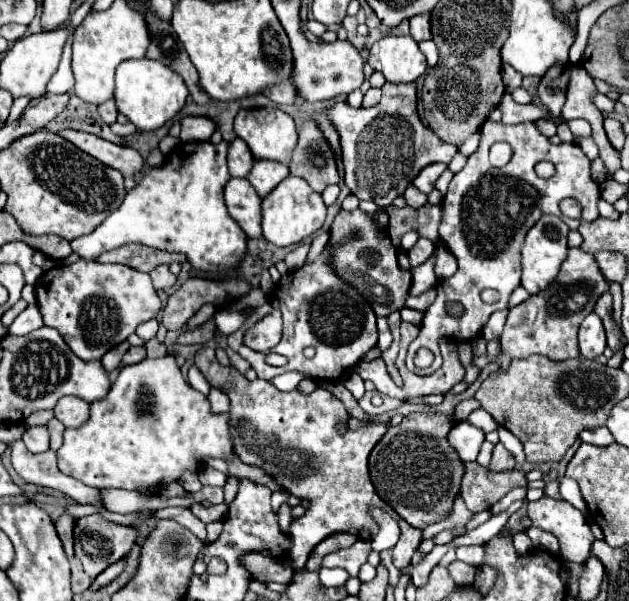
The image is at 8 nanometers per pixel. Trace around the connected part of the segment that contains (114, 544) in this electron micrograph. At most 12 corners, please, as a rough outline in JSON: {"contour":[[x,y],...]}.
{"contour":[[75,525],[75,557],[95,579],[129,553],[133,527]]}

